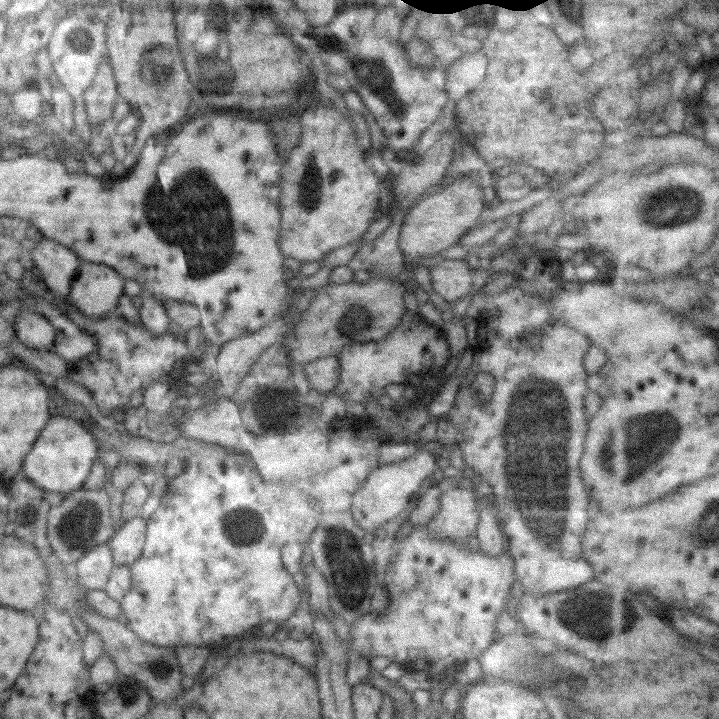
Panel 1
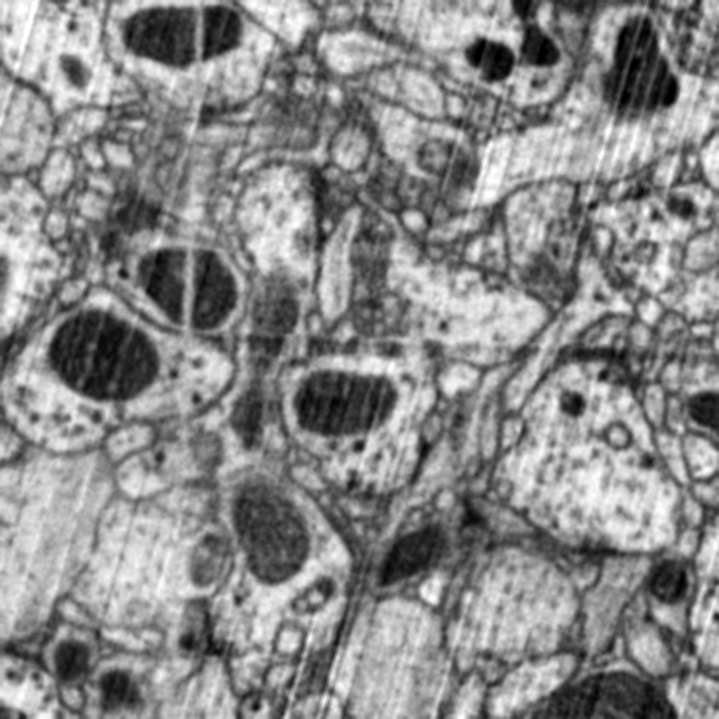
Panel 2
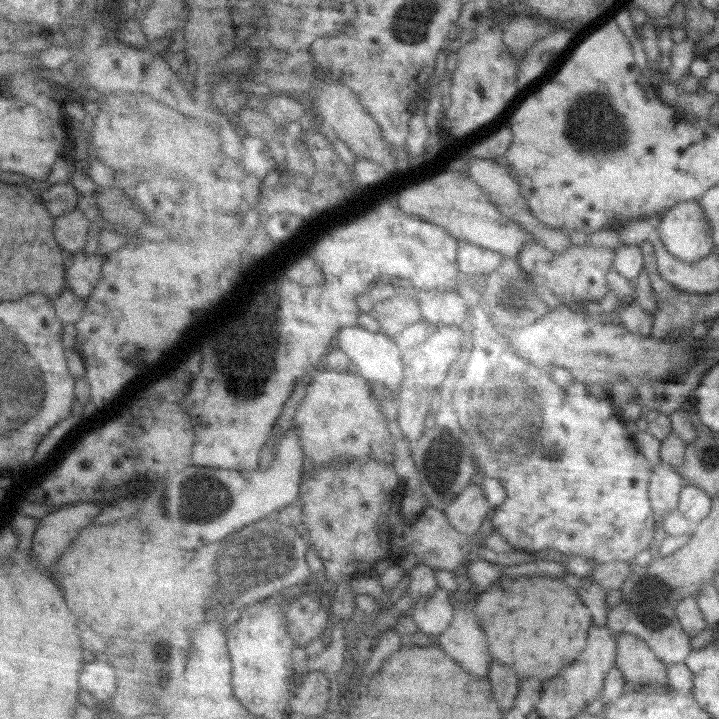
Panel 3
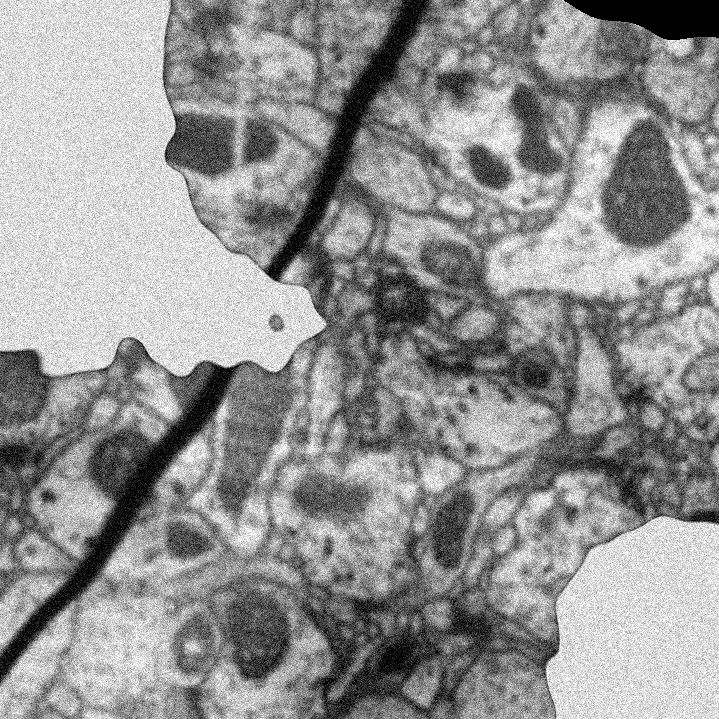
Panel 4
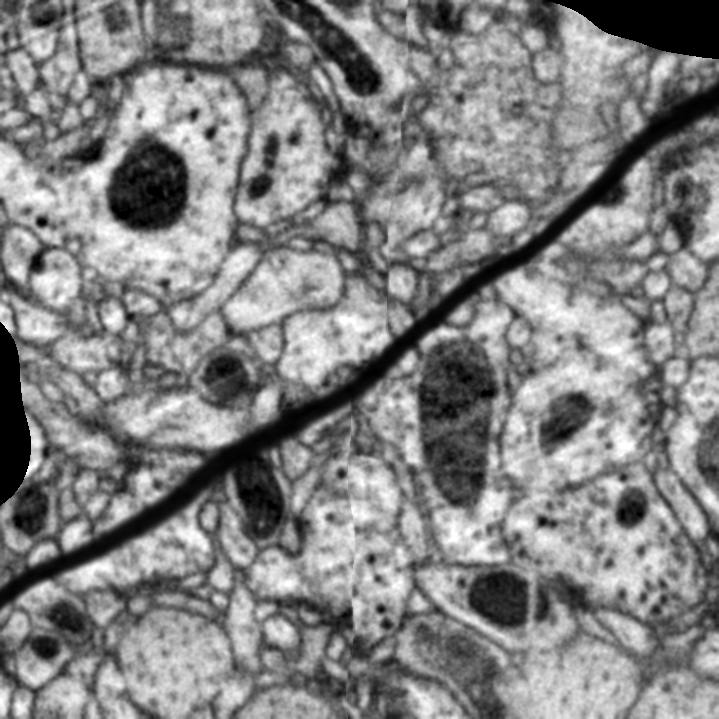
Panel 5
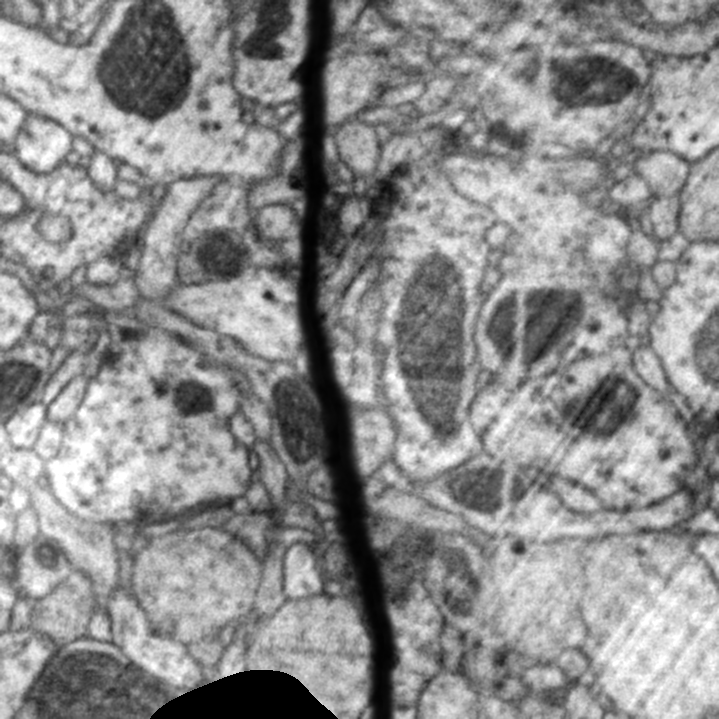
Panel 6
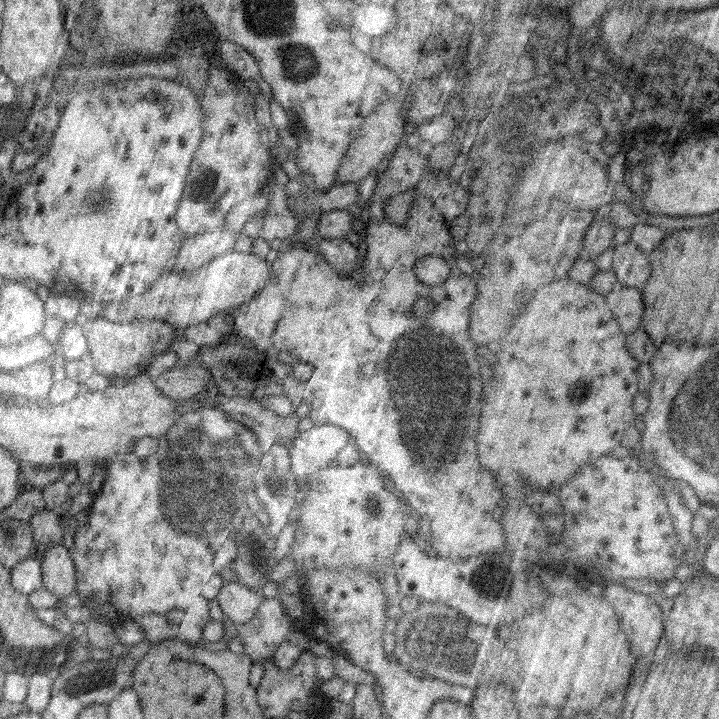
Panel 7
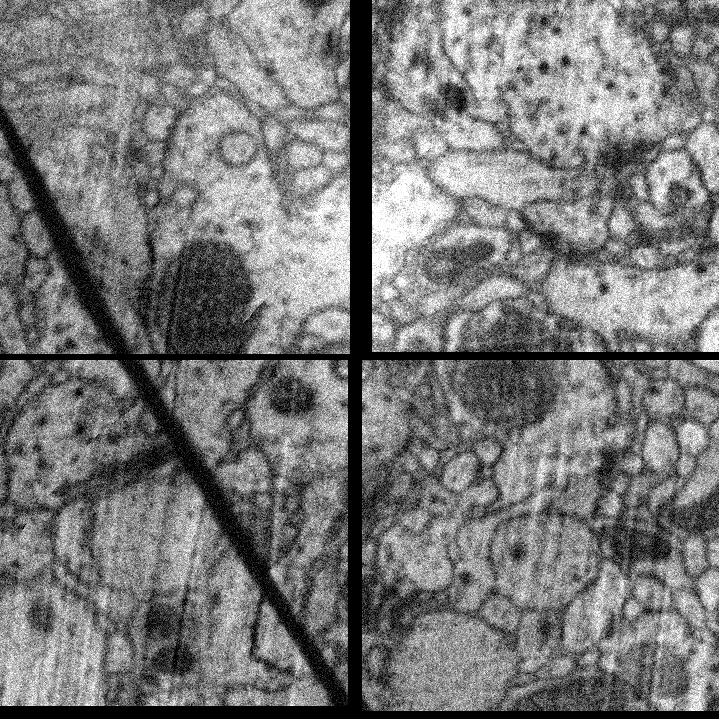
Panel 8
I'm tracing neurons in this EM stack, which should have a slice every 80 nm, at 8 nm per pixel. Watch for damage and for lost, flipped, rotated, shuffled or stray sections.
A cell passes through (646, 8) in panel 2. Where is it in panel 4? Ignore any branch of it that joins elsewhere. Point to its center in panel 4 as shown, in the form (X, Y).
(639, 217)

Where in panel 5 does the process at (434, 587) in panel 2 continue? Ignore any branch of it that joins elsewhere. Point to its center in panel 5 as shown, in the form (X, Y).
(277, 633)

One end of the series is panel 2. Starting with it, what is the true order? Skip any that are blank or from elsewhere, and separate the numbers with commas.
2, 4, 6, 1, 5, 3, 7, 8

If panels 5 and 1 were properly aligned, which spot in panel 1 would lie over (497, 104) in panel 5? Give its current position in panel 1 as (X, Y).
(536, 94)

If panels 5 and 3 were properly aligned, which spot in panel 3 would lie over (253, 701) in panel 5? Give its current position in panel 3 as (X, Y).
(452, 664)

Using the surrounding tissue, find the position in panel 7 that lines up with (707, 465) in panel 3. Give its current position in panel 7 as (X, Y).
(9, 539)

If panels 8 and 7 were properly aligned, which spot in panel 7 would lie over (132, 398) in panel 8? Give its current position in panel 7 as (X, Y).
(553, 487)

